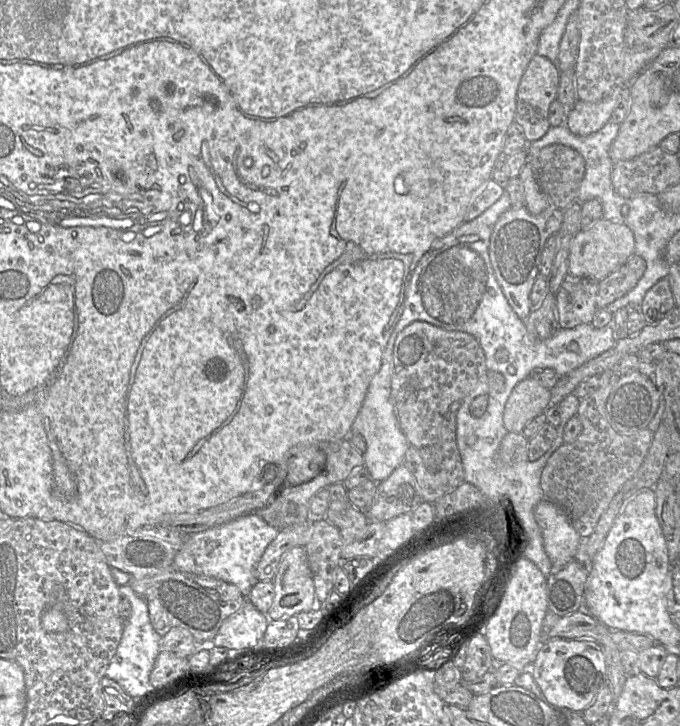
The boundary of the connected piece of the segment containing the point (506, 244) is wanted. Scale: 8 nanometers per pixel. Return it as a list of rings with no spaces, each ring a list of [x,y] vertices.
[[[550,207],[541,214],[533,215],[523,208],[508,209],[497,220],[489,244],[489,256],[496,279],[504,293],[508,303],[517,316],[525,320],[533,310],[530,293],[535,280],[541,270],[543,251],[550,236],[557,234],[563,222],[563,211],[557,207]]]

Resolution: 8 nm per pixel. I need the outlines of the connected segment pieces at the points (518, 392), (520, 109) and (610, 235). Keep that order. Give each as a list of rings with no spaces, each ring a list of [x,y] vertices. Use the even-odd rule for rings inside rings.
[[[533,376],[520,381],[505,404],[503,422],[507,431],[522,432],[528,422],[545,412],[550,398],[550,389]]]
[[[535,54],[529,60],[517,91],[515,121],[521,127],[528,142],[542,138],[550,129],[549,107],[557,99],[560,71],[547,57]]]
[[[601,218],[591,227],[582,228],[571,241],[568,272],[573,276],[600,281],[623,265],[635,253],[633,232],[624,224]]]

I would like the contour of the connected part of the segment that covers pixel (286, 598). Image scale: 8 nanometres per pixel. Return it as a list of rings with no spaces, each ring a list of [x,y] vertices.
[[[294,547],[282,556],[272,583],[273,603],[266,613],[269,620],[322,608],[315,594],[312,573],[303,547]]]

